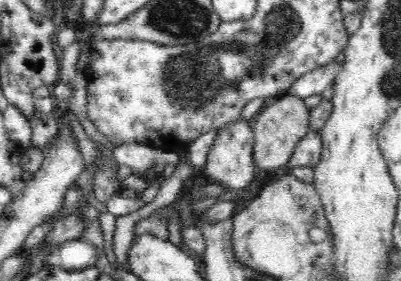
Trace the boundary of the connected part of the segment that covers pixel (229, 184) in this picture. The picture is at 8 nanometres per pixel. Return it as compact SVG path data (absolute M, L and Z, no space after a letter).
M239 117L235 122L216 129L214 143L208 151L204 172L227 190L245 190L254 182L256 169L253 160L254 134L252 121Z

